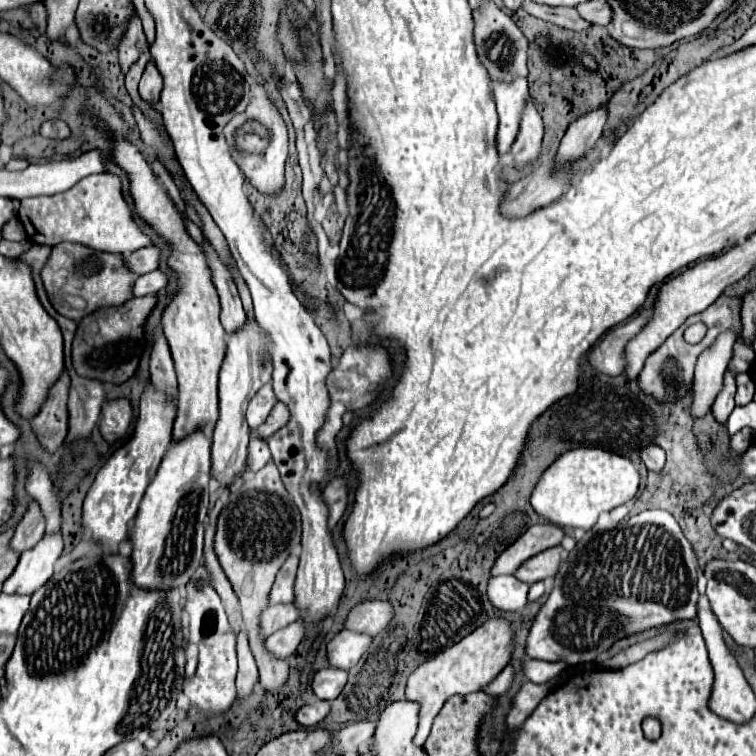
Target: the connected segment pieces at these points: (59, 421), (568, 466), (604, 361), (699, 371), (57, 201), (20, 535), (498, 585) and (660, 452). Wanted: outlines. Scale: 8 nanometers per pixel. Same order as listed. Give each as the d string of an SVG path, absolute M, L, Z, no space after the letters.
M61 374L57 384L49 392L49 400L41 408L41 412L31 420L35 424L35 434L41 446L53 454L67 438L67 392L69 392L69 376Z
M575 448L561 454L537 480L531 494L533 510L561 528L593 532L601 512L609 512L635 498L641 476L631 460L603 448Z
M637 316L637 318L629 320L627 324L611 328L603 336L603 340L599 344L595 344L593 350L589 352L589 356L587 356L589 364L607 376L623 374L623 366L625 366L623 346L641 330L641 326L645 326L645 322L647 322L647 316Z
M725 332L715 340L715 346L707 348L695 366L695 384L693 384L693 400L689 406L689 416L693 420L707 416L713 408L717 394L723 390L723 376L727 370L727 362L731 358L731 346L735 342L733 332Z
M115 174L87 176L61 194L23 198L17 216L29 240L35 244L55 246L59 242L73 242L111 254L125 254L149 246L149 238L133 220L131 206L123 200L121 180Z
M31 500L23 520L17 524L15 536L11 540L11 548L17 552L23 552L23 550L35 546L35 542L39 542L39 538L43 538L43 534L45 534L45 516L41 512L39 502Z
M491 576L487 582L489 602L497 610L521 612L527 604L527 590L529 586L515 576Z
M647 444L645 448L641 448L639 456L645 462L645 466L649 470L653 470L653 472L659 472L663 468L663 464L665 464L665 450L661 446L657 446L657 444Z

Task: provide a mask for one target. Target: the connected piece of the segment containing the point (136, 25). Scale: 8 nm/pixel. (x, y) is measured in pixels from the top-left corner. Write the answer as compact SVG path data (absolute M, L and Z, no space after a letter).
M135 16L129 22L127 28L127 36L123 36L121 44L119 44L119 64L121 64L121 72L127 74L127 70L139 60L139 56L143 52L149 50L149 42L143 34L143 26L141 20Z

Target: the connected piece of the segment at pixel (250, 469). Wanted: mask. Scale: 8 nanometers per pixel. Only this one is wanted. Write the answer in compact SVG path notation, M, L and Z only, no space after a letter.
M251 436L249 450L247 450L247 466L245 466L245 472L240 474L240 476L253 474L253 472L261 470L269 460L271 460L271 452L269 452L267 442L265 442L265 440L261 440L261 438Z

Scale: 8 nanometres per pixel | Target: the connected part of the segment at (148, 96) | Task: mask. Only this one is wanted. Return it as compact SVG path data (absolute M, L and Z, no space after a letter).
M149 62L149 66L145 68L143 72L143 78L139 82L139 96L149 102L151 106L157 106L159 104L159 94L161 94L161 88L163 88L163 78L161 74L157 72L155 64Z

